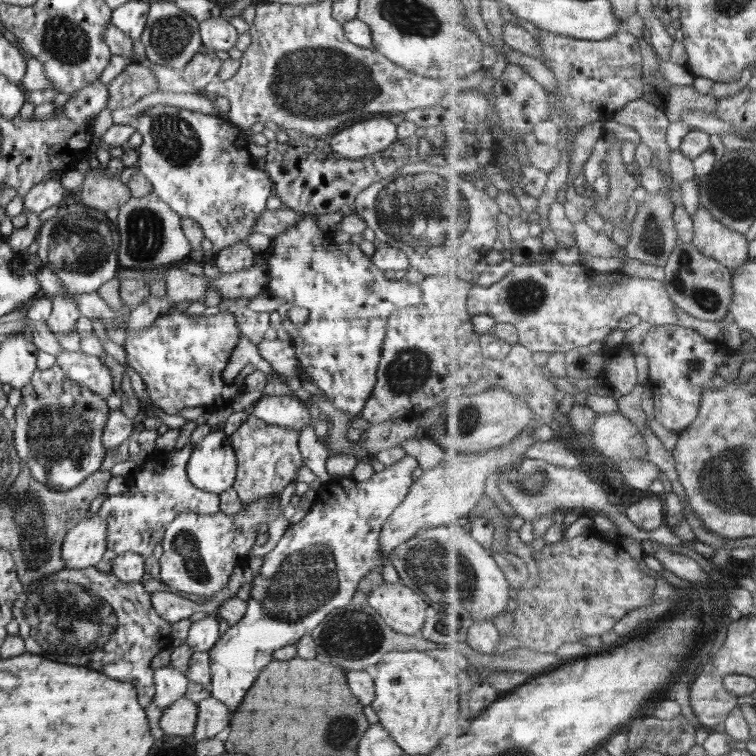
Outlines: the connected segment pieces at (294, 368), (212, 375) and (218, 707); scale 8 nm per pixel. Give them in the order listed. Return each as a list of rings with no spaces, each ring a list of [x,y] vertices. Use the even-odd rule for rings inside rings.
[[[265,339],[257,345],[260,356],[267,361],[275,372],[284,377],[298,377],[298,360],[292,342],[280,339]]]
[[[191,310],[168,312],[158,316],[154,324],[141,333],[133,334],[135,336],[129,336],[127,327],[126,323],[126,363],[144,380],[152,406],[161,408],[166,414],[178,415],[183,409],[194,406],[229,405],[238,392],[245,390],[246,376],[257,369],[254,365],[246,364],[234,382],[224,382],[222,378],[222,371],[230,362],[241,334],[235,313],[205,315]]]
[[[206,698],[197,705],[199,712],[193,734],[196,741],[214,738],[231,722],[232,716],[227,706],[222,705],[216,698]]]

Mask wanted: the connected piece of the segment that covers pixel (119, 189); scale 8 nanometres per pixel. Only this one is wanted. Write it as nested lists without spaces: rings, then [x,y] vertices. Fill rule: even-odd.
[[[92,169],[84,176],[82,188],[78,190],[76,197],[80,204],[106,213],[111,208],[119,209],[128,202],[131,190],[120,180],[112,176],[100,177]]]

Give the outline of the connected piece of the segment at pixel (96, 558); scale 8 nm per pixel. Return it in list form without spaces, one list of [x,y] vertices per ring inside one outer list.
[[[98,512],[84,518],[64,537],[61,554],[66,568],[84,570],[96,566],[107,550],[108,524]]]

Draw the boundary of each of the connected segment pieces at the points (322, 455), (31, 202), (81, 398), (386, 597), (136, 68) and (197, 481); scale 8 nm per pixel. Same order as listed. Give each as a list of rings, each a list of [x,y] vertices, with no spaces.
[[[304,426],[299,431],[298,446],[303,464],[308,466],[317,477],[319,476],[321,482],[332,479],[332,475],[328,474],[328,470],[326,470],[326,461],[329,458],[328,451],[323,439],[315,434],[313,426]]]
[[[44,180],[36,183],[24,196],[24,208],[40,215],[48,208],[60,206],[66,194],[68,192],[60,180]]]
[[[54,365],[46,370],[37,368],[30,382],[20,390],[22,402],[15,406],[16,426],[14,428],[18,456],[30,468],[37,482],[44,484],[49,490],[68,491],[79,486],[90,474],[98,471],[104,462],[108,451],[102,444],[101,436],[111,409],[102,396],[68,379],[60,365]]]
[[[381,581],[380,584],[373,586],[366,601],[382,616],[382,620],[393,631],[407,635],[420,634],[420,630],[426,620],[427,609],[432,606],[423,597],[419,597],[411,588],[408,588],[401,582],[390,583]]]
[[[126,65],[109,85],[106,108],[118,110],[138,102],[142,96],[158,90],[158,80],[154,72],[142,65]]]
[[[212,430],[194,444],[186,474],[194,487],[219,496],[234,485],[236,478],[236,453],[229,435],[222,430]]]

